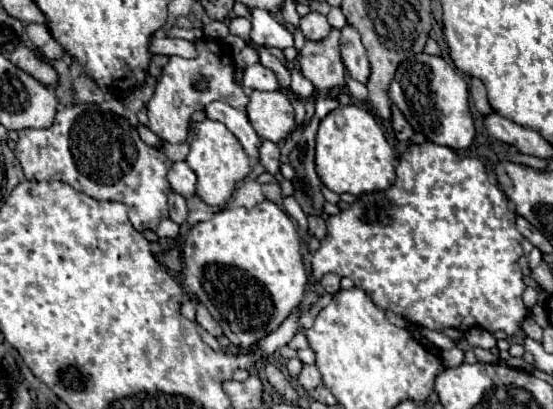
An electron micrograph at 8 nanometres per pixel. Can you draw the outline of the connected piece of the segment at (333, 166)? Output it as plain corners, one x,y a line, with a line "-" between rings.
357,105
337,107
321,121
315,165
323,185
339,195
351,193
359,197
363,193
375,193
387,189
395,177
395,155
391,145
375,119

